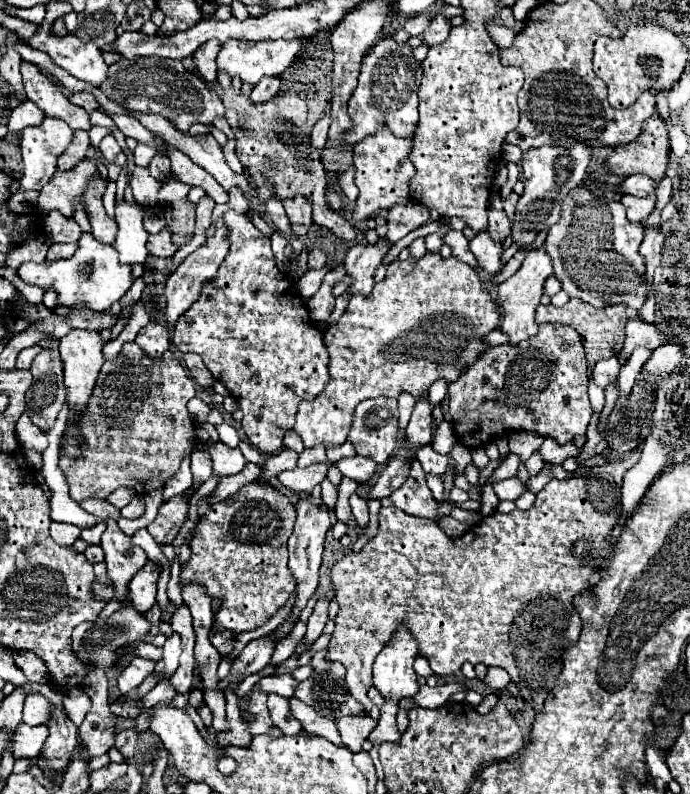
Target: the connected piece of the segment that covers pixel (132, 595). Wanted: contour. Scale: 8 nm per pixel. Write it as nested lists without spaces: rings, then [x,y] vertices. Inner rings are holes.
[[[147,562],[129,582],[129,600],[131,606],[145,614],[153,608],[155,604],[155,592],[157,592],[157,578],[159,578],[161,568],[155,562]]]

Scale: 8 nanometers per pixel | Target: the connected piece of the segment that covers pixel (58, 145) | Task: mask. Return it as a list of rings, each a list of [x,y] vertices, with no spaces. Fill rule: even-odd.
[[[45,116],[43,124],[37,128],[25,128],[21,136],[21,150],[23,150],[23,178],[21,178],[21,190],[9,198],[9,208],[13,212],[33,212],[37,208],[37,196],[39,190],[47,184],[57,171],[57,159],[67,149],[73,139],[73,130],[57,118]]]

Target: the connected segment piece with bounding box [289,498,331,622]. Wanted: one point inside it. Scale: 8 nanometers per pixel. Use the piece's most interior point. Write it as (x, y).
(306, 543)

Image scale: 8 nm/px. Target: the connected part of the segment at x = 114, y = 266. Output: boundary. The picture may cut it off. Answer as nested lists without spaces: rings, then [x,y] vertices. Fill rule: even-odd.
[[[89,232],[81,234],[77,252],[67,260],[55,260],[53,264],[21,264],[19,276],[29,282],[37,284],[43,290],[55,288],[59,292],[59,304],[61,306],[77,306],[85,304],[87,308],[95,312],[107,310],[113,302],[117,302],[133,284],[131,266],[121,264],[117,258],[117,250],[111,244],[97,242]]]

